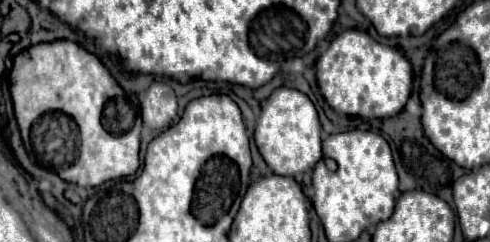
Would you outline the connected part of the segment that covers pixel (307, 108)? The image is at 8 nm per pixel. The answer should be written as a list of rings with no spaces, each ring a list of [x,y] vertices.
[[[283,85],[277,87],[263,105],[263,111],[255,125],[255,145],[265,163],[277,175],[295,177],[297,173],[311,169],[323,157],[321,131],[319,115],[311,99],[305,93]]]

